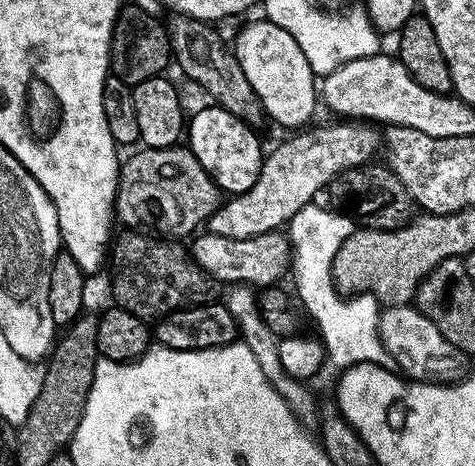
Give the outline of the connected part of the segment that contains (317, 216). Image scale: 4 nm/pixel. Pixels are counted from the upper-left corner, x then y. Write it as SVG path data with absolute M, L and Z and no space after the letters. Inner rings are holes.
M310 203L289 220L287 236L291 246L291 278L297 288L295 297L308 320L310 317L321 332L317 333L324 345L329 365L338 365L341 371L363 363L378 365L381 369L393 369L391 355L387 355L377 334L377 300L370 293L345 296L333 281L335 251L343 247L355 228L354 218L349 217L340 217L329 209L320 209L317 203Z

